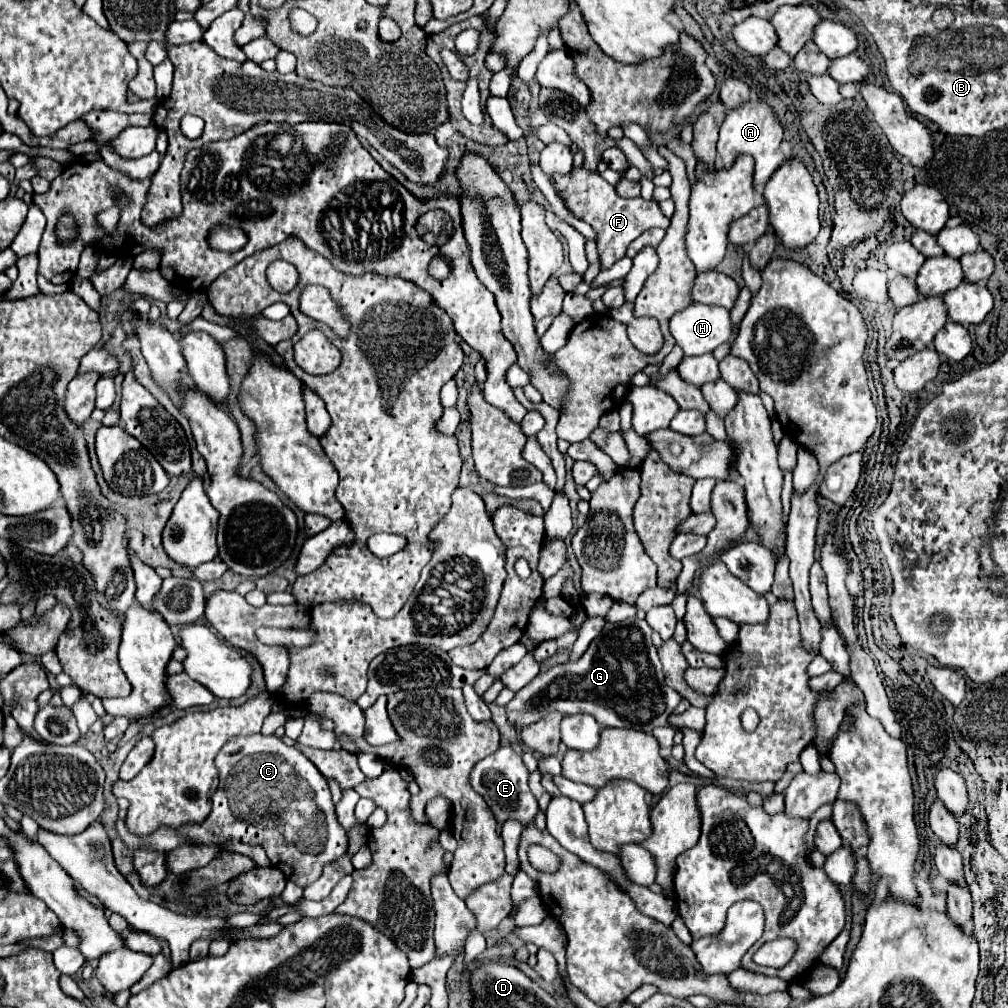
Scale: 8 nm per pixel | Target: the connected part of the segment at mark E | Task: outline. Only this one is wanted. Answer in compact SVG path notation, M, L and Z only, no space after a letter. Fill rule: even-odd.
M500 745L500 751L478 761L470 773L470 783L486 799L498 825L504 825L508 819L520 821L524 827L530 827L534 823L534 817L538 815L538 803L528 787L528 769L522 763L520 755L516 755L510 747Z

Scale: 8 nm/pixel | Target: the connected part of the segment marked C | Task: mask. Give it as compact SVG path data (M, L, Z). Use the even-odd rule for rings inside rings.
M250 735L226 743L226 747L216 755L216 767L220 785L212 795L212 813L206 823L192 829L184 827L182 831L168 831L164 827L148 837L136 837L130 835L122 819L118 819L118 837L132 851L170 851L184 845L186 839L200 845L222 843L228 837L250 845L262 845L270 863L280 869L288 881L302 889L312 885L328 863L340 859L348 851L348 837L338 823L328 781L298 749L286 747L276 735ZM288 807L292 807L294 813L298 811L298 817L290 819L292 823L288 825L288 833L278 833L280 823L284 825L282 813L278 819L278 809L288 811Z

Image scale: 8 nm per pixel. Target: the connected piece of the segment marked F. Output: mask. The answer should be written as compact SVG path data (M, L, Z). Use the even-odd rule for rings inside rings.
M572 169L568 177L562 177L562 179L554 177L554 181L558 187L558 195L566 197L566 207L578 219L584 219L588 225L592 225L592 229L596 233L596 241L598 241L600 263L604 269L612 267L618 259L622 259L626 255L628 243L632 243L646 229L666 230L670 225L670 219L660 211L656 201L644 201L642 197L622 199L616 195L614 185L604 181L598 173L590 173L584 169Z

